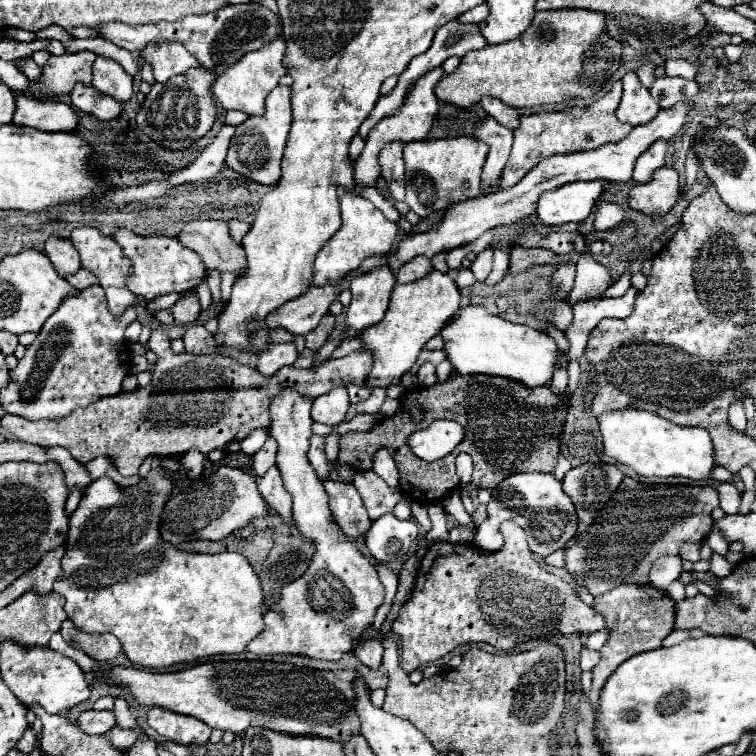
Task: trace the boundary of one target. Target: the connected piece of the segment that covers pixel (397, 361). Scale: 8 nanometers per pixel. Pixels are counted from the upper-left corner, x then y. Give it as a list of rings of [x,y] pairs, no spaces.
[[[431,271],[413,283],[395,283],[383,321],[363,331],[365,349],[375,351],[375,365],[367,375],[367,383],[371,387],[389,387],[397,383],[399,377],[415,365],[423,345],[451,319],[459,307],[459,297],[461,293],[453,277],[441,271]]]

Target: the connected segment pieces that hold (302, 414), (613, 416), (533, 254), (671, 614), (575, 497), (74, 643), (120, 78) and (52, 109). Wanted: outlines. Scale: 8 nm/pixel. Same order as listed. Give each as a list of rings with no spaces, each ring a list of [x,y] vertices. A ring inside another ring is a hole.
[[[283,391],[283,395],[277,395],[275,401],[271,401],[269,413],[271,413],[271,435],[279,443],[279,453],[277,453],[277,467],[281,471],[285,489],[293,497],[293,523],[297,531],[305,537],[309,537],[315,543],[315,555],[311,557],[311,563],[307,571],[295,579],[293,583],[287,583],[281,591],[281,597],[277,603],[273,603],[267,613],[263,615],[265,629],[259,633],[247,647],[247,651],[257,653],[257,655],[271,655],[271,653],[299,653],[307,655],[313,659],[327,659],[327,661],[337,661],[345,651],[351,651],[351,643],[373,623],[375,609],[383,603],[383,585],[379,581],[379,575],[371,561],[339,531],[331,519],[331,509],[327,503],[327,491],[323,491],[323,481],[317,477],[315,469],[311,467],[307,459],[307,449],[309,449],[309,439],[313,435],[311,425],[313,419],[309,415],[313,405],[313,399],[307,399],[305,395],[299,395],[297,391]]]
[[[639,409],[611,411],[597,417],[603,447],[609,457],[617,463],[629,465],[635,473],[645,477],[687,477],[687,479],[709,479],[713,469],[713,445],[707,431],[699,427],[681,427],[655,413]]]
[[[515,245],[511,249],[511,263],[509,263],[509,273],[511,275],[519,275],[523,271],[527,271],[532,266],[551,264],[555,265],[559,261],[563,260],[563,257],[556,255],[549,249],[541,249],[541,247],[521,247],[521,245]]]
[[[621,585],[611,589],[609,593],[597,595],[593,609],[605,617],[605,629],[609,633],[607,643],[601,649],[601,661],[593,669],[593,687],[589,691],[589,701],[593,709],[599,707],[599,695],[605,685],[605,679],[629,657],[661,647],[663,639],[675,627],[675,601],[665,593],[651,585]]]
[[[585,463],[565,475],[563,491],[575,503],[579,535],[593,523],[595,513],[617,491],[621,481],[623,473],[609,463]]]
[[[71,619],[63,621],[61,635],[71,647],[85,651],[91,659],[95,659],[99,663],[107,663],[107,661],[115,659],[117,653],[121,651],[121,643],[115,639],[115,635],[109,635],[109,633],[103,633],[103,635],[79,633],[79,629],[75,629]]]
[[[97,55],[93,63],[93,87],[119,101],[133,97],[133,77],[115,59],[103,55]]]
[[[23,93],[15,95],[15,113],[13,123],[33,127],[39,131],[75,131],[77,113],[71,105],[59,101],[41,101],[35,97],[27,97]]]

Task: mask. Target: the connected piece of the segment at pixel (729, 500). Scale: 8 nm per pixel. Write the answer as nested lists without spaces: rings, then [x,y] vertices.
[[[723,485],[719,489],[719,505],[727,515],[737,513],[741,505],[741,491],[735,485]]]

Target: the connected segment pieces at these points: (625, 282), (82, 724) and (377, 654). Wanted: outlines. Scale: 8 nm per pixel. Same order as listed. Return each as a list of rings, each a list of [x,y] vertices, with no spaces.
[[[625,273],[619,280],[604,291],[602,298],[623,296],[631,286],[630,279],[630,275]]]
[[[89,709],[77,717],[77,725],[87,735],[103,735],[111,727],[115,727],[115,715],[113,715],[113,711]]]
[[[357,639],[355,647],[353,647],[353,655],[365,663],[371,669],[379,669],[381,667],[381,655],[383,655],[383,647],[377,639]]]

